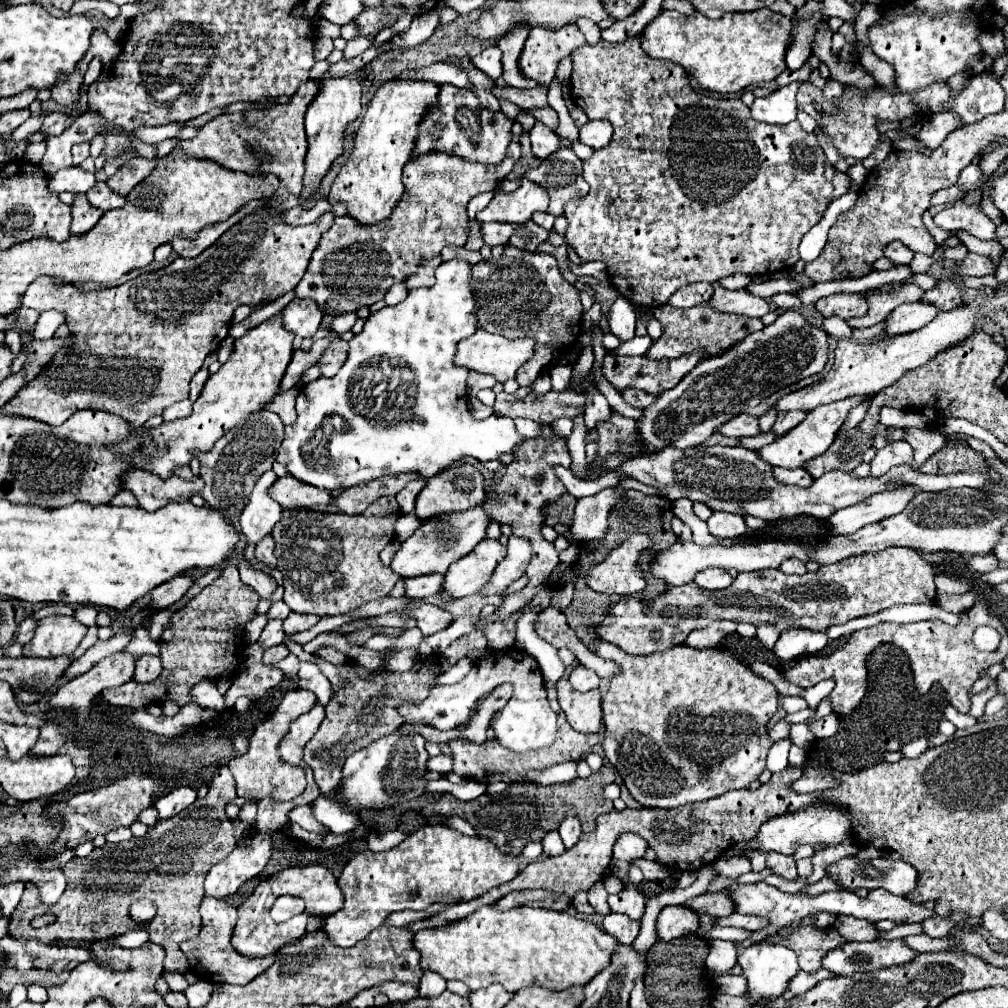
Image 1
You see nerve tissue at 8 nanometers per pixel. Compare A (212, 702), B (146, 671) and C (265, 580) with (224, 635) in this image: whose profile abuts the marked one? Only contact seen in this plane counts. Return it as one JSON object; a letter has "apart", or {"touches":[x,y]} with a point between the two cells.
{"A":{"touches":[198,683]},"B":{"touches":[156,677]},"C":{"touches":[247,584]}}

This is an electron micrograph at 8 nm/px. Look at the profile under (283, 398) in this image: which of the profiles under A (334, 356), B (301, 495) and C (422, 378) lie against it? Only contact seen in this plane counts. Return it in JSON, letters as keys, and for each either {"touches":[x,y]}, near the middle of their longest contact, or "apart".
{"A":"apart","B":"apart","C":{"touches":[295,409]}}

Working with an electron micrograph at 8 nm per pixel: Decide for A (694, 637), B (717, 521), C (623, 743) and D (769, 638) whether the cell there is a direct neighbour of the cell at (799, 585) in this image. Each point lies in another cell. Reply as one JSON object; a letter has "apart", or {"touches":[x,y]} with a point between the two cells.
{"A":{"touches":[708,625]},"B":"apart","C":{"touches":[638,654]},"D":{"touches":[769,623]}}

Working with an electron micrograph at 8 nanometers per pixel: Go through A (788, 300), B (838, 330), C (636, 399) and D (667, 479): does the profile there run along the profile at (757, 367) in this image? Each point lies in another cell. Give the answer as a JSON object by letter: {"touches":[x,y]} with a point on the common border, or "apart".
{"A":{"touches":[787,308]},"B":{"touches":[823,330]},"C":{"touches":[649,404]},"D":{"touches":[674,446]}}

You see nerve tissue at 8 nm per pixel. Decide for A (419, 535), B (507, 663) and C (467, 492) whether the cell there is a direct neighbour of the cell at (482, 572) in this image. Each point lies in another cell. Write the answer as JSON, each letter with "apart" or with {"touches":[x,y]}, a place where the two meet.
{"A":{"touches":[465,555]},"B":"apart","C":"apart"}

